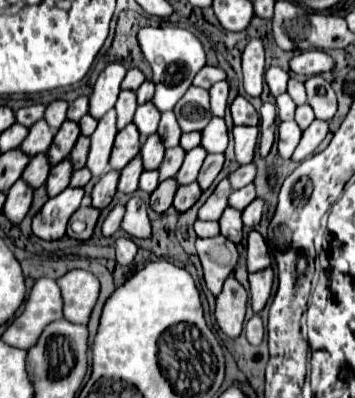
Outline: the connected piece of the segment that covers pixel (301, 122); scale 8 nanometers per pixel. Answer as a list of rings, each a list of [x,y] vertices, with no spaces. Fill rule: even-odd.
[[[307,103],[301,105],[301,107],[297,107],[297,111],[295,111],[295,123],[297,123],[301,129],[307,129],[313,119],[315,119],[313,109],[311,109]]]

